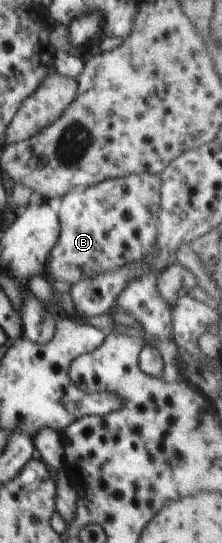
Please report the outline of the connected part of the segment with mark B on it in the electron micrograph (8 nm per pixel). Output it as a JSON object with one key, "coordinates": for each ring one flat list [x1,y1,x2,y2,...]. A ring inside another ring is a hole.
{"coordinates":[[130,174,105,180,99,186,87,190,75,188,67,196,64,195,58,214,60,235,50,252,45,273,51,275,55,281,64,280,73,286,85,277,94,277,96,274,112,271,114,268,146,257,159,242,157,222,160,215,161,185,162,180,157,174]]}

